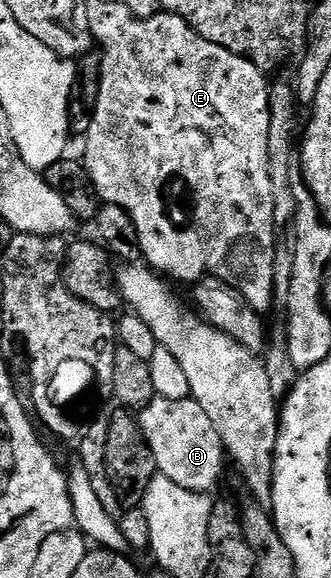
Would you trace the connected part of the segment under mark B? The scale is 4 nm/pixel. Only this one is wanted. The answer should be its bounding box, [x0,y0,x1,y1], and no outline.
[139,396,226,494]

